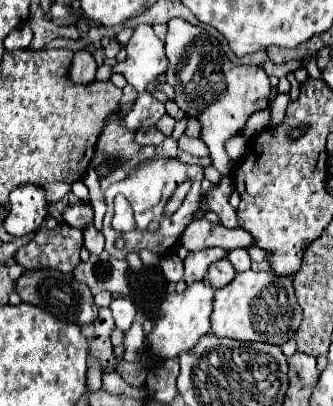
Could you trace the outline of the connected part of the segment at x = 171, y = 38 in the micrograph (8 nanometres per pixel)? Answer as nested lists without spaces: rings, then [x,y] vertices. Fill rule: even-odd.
[[[175,17],[167,23],[167,27],[169,27],[165,37],[165,49],[169,59],[169,65],[165,71],[167,83],[177,91],[175,103],[189,117],[197,117],[201,121],[203,125],[201,139],[207,143],[211,151],[213,167],[223,177],[227,177],[231,171],[231,165],[223,149],[223,143],[243,129],[251,113],[265,109],[269,105],[269,95],[271,95],[269,77],[257,65],[233,65],[217,39],[203,33],[201,27],[191,25],[185,19]]]

